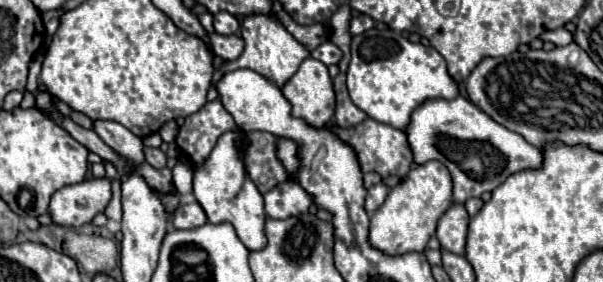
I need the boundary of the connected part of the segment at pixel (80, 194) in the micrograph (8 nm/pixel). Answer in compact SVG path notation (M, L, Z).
M87 178L79 184L65 186L51 196L49 214L59 226L79 228L103 212L111 202L111 180Z

